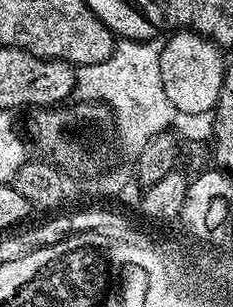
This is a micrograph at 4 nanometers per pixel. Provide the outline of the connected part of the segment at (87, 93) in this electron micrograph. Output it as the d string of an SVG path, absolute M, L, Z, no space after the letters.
M122 39L113 54L102 63L76 67L76 97L82 101L105 102L112 107L114 118L118 124L118 143L131 154L136 154L146 147L148 140L161 131L170 129L179 113L167 97L161 77L161 54L164 46L162 39Z

